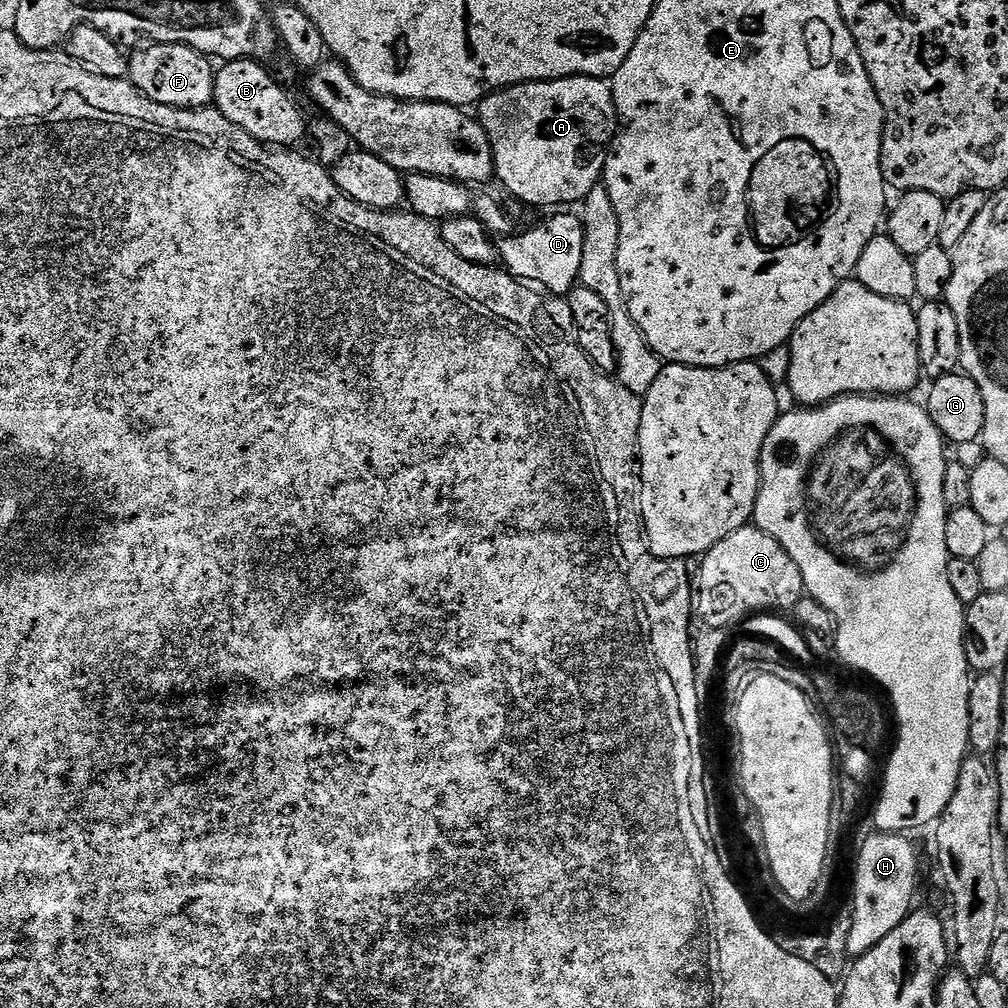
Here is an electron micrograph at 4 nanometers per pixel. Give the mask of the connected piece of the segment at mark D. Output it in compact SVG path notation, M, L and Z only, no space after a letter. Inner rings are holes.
M577 213L556 214L522 234L516 232L503 237L497 243L499 261L517 280L542 284L547 293L566 296L579 281L584 241L584 223Z

